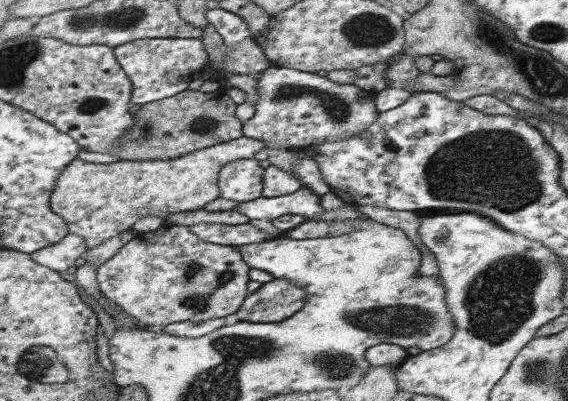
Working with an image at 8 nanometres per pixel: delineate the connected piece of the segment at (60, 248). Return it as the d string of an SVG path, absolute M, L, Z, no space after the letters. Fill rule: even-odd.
M71 233L64 241L36 251L33 258L46 267L67 272L78 263L78 259L83 258L88 252L89 246L86 238L80 234Z

